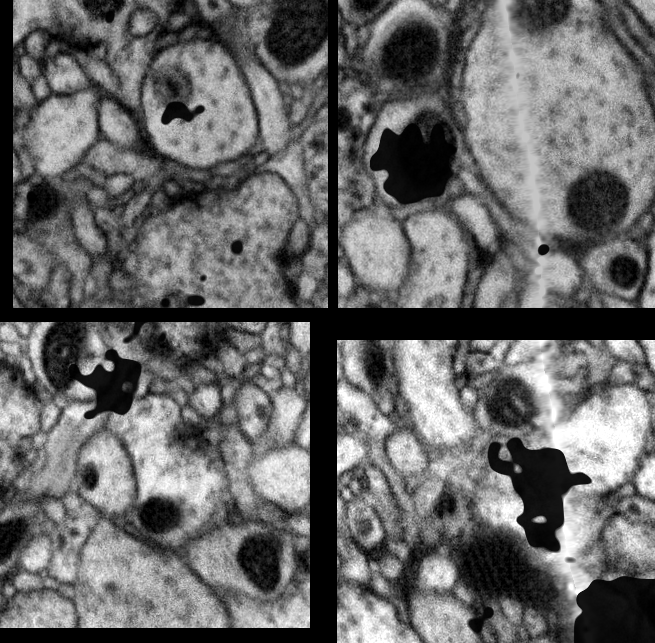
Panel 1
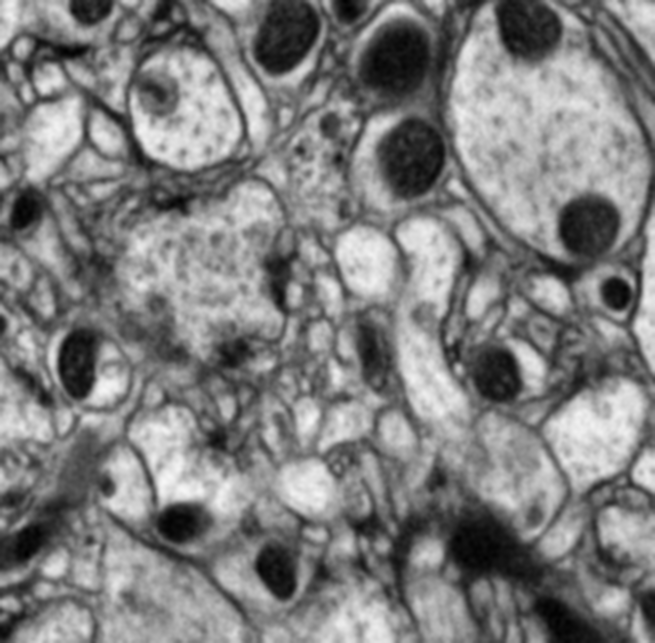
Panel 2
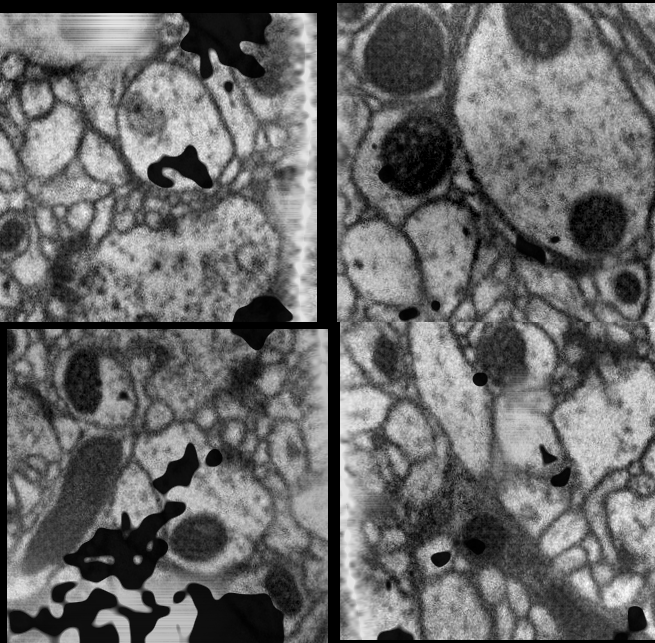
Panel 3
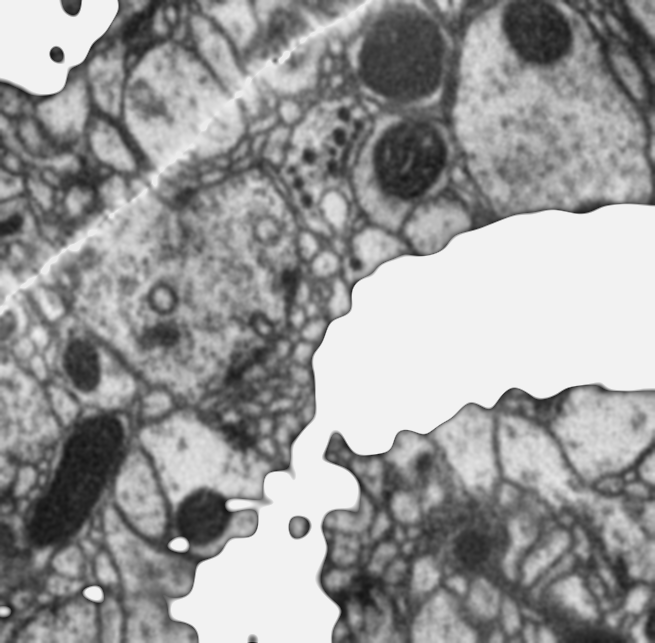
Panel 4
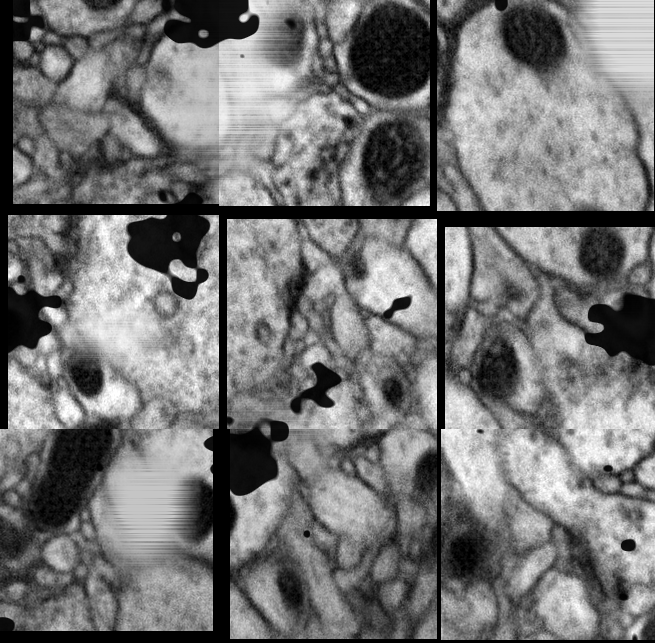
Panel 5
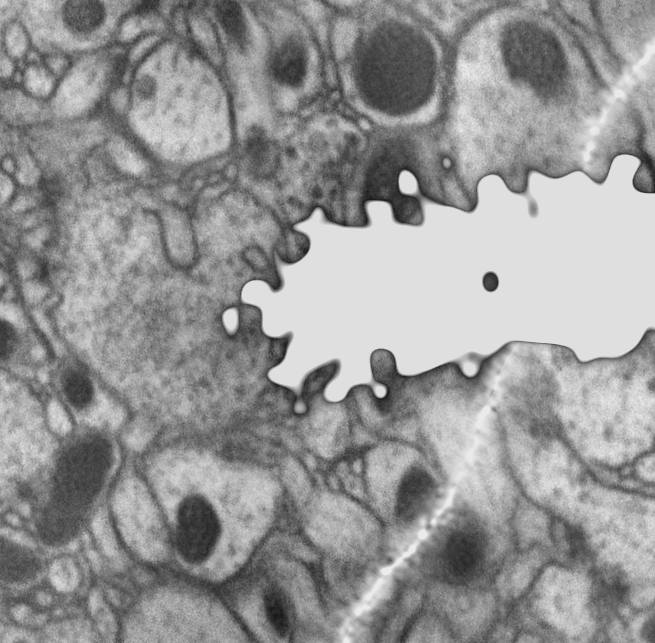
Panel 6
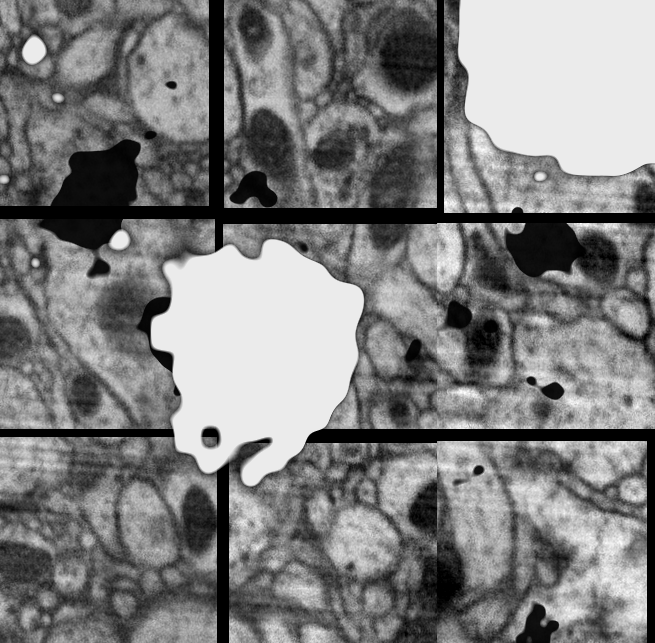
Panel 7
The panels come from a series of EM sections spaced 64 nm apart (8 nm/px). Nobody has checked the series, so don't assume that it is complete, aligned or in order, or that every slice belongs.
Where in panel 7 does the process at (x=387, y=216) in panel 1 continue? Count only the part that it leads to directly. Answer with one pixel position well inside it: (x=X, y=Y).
(x=401, y=298)

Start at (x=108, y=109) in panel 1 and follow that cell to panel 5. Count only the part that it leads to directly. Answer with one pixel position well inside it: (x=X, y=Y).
(x=131, y=132)

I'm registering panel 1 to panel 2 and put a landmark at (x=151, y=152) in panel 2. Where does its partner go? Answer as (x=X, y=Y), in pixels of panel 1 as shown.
(x=164, y=146)

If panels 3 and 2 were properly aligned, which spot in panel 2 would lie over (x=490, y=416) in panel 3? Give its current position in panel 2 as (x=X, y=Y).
(x=479, y=428)

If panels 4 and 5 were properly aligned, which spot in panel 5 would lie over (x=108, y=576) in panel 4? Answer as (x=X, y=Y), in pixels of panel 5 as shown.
(x=98, y=569)

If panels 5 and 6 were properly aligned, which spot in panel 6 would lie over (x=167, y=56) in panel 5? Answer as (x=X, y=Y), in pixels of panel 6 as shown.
(x=151, y=76)

